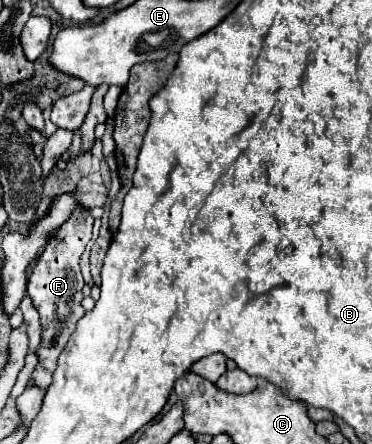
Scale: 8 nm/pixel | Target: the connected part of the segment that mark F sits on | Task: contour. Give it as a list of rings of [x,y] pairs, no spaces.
[[[77,201],[75,211],[71,217],[57,229],[57,233],[51,237],[43,253],[37,257],[31,273],[29,273],[29,283],[27,283],[27,295],[33,299],[35,309],[39,311],[41,325],[43,325],[43,339],[37,349],[39,363],[33,371],[31,383],[47,389],[51,385],[51,375],[57,369],[57,359],[63,347],[67,345],[69,337],[75,331],[77,321],[83,317],[85,309],[81,307],[83,301],[83,287],[85,279],[81,275],[79,259],[91,241],[91,229],[93,229],[93,217],[91,213]]]

